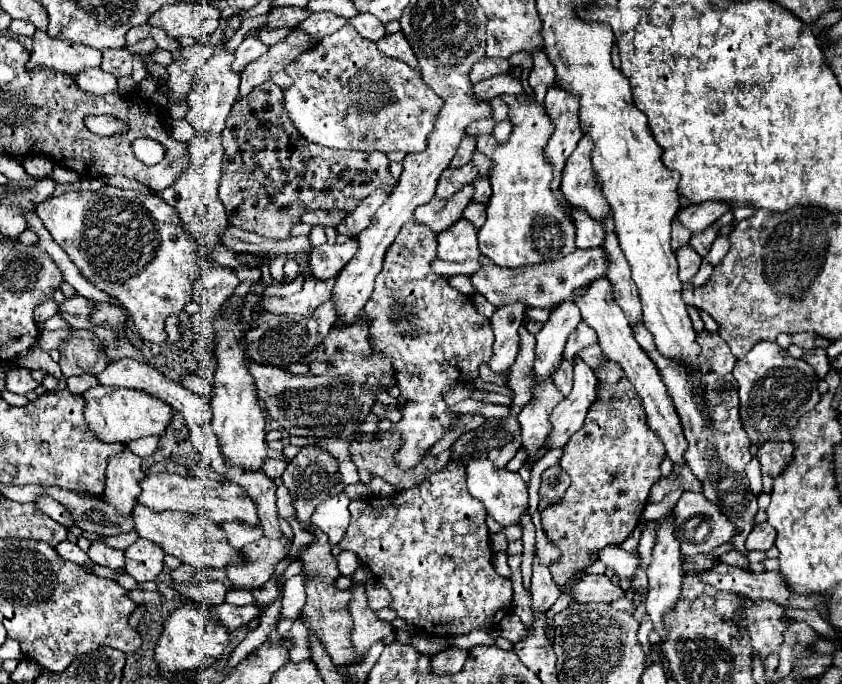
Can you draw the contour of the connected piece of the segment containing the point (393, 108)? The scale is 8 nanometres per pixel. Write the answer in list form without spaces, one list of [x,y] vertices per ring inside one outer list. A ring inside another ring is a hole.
[[[352,25],[318,41],[314,49],[302,53],[285,72],[293,80],[292,87],[284,89],[284,107],[290,119],[302,137],[330,149],[418,153],[426,149],[426,139],[432,133],[436,115],[442,107],[442,99],[422,83],[418,69],[412,69],[404,61],[384,57],[376,43],[360,37]]]

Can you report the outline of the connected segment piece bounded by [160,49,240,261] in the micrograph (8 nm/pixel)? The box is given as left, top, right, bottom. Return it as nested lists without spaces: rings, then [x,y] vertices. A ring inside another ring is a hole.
[[[216,49],[214,55],[196,71],[192,81],[192,91],[186,99],[190,107],[186,121],[196,129],[196,135],[188,141],[190,167],[180,175],[180,179],[174,181],[174,185],[170,185],[160,193],[160,197],[178,211],[184,231],[200,247],[198,253],[202,255],[202,261],[210,261],[212,249],[222,245],[218,235],[222,233],[222,227],[226,227],[228,223],[224,205],[218,199],[218,183],[222,177],[224,121],[230,113],[232,103],[238,97],[238,85],[240,85],[240,75],[232,69],[232,61],[234,61],[232,51]]]

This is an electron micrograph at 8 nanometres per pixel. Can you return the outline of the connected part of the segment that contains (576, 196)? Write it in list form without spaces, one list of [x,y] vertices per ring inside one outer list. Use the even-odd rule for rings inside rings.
[[[584,135],[562,169],[560,191],[570,205],[582,207],[592,219],[602,221],[610,215],[610,207],[606,199],[602,199],[602,191],[598,191],[598,179],[590,163],[590,151],[590,137]]]

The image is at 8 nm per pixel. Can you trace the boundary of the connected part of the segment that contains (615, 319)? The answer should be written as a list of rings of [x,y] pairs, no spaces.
[[[608,279],[592,281],[590,287],[578,297],[578,307],[580,307],[582,319],[596,331],[598,345],[600,345],[602,353],[606,355],[606,359],[616,361],[626,371],[626,377],[630,379],[630,383],[636,387],[636,393],[640,395],[642,405],[644,405],[646,415],[648,415],[648,425],[662,439],[668,457],[674,461],[674,473],[678,473],[682,469],[682,465],[686,463],[684,461],[686,439],[684,439],[684,433],[682,433],[682,427],[680,427],[680,419],[674,411],[674,403],[672,403],[670,395],[666,393],[666,385],[662,383],[662,379],[658,375],[658,369],[654,367],[652,359],[638,347],[638,343],[632,335],[632,329],[628,325],[626,315],[622,313],[622,309],[614,301],[610,281]]]

